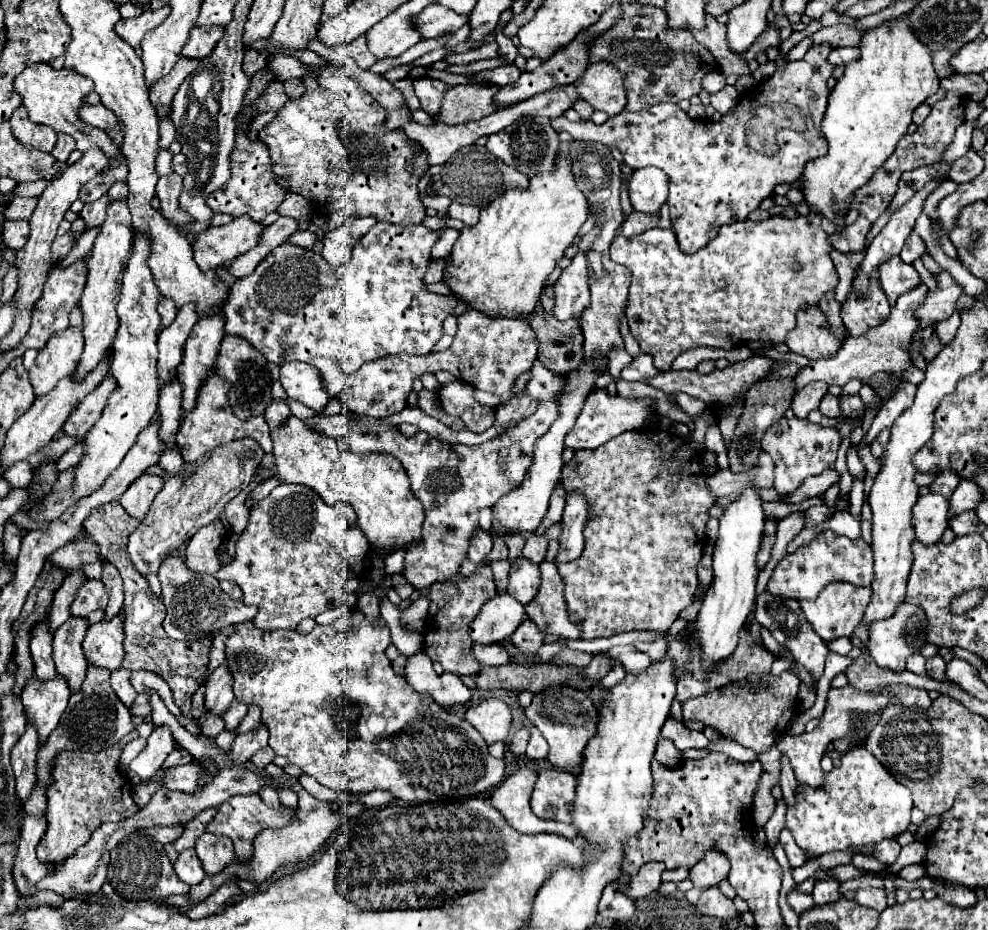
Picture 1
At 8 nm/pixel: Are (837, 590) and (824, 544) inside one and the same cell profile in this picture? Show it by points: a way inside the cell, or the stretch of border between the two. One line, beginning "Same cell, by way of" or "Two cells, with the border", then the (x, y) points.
Two cells, with the border (798, 600), (812, 600), (816, 598), (817, 594), (820, 594), (820, 591), (832, 581), (845, 581), (860, 587), (871, 586)

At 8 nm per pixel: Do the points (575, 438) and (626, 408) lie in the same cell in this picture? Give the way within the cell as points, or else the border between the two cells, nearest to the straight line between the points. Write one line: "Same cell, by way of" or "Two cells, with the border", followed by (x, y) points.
Same cell, by way of (574, 440), (585, 445), (616, 417)

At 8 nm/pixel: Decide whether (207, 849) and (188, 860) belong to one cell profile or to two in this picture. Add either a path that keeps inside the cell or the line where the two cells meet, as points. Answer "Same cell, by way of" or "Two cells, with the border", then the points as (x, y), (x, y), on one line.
Two cells, with the border (194, 847), (196, 853), (198, 854), (198, 857), (200, 858), (200, 861), (202, 862), (202, 867), (204, 868), (204, 871), (207, 874)

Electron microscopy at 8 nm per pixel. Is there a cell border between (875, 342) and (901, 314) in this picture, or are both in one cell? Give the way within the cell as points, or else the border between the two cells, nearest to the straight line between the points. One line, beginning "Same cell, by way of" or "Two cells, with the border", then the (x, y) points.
Same cell, by way of (887, 329)

